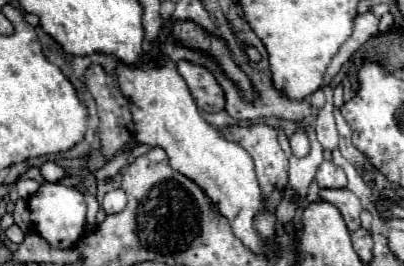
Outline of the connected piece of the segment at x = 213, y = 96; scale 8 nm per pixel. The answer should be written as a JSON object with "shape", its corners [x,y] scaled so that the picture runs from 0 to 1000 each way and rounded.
{"shape":[[[443,229],[438,267],[468,320],[468,342],[498,417],[537,425],[557,410],[557,350],[537,312],[532,282],[512,252],[473,229]]]}

